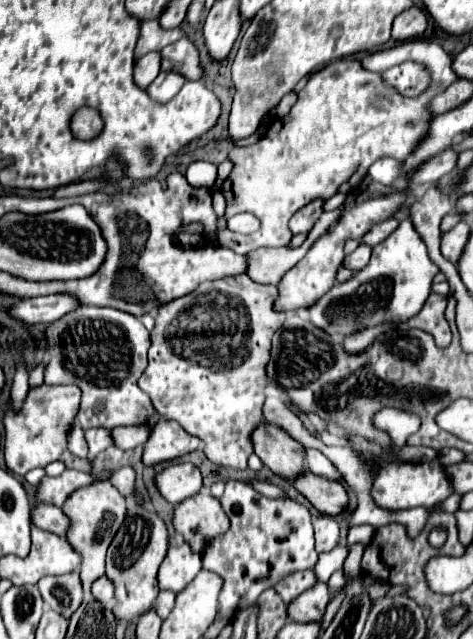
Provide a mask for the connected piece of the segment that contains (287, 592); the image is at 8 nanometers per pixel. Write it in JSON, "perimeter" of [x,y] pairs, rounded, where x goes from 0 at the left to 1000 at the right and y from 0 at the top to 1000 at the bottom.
{"perimeter":[[[622,894],[622,900],[605,900],[596,903],[579,922],[588,925],[588,931],[596,934],[600,944],[613,944],[617,937],[626,937],[647,919],[660,919],[668,915],[668,903],[660,894]]]}

